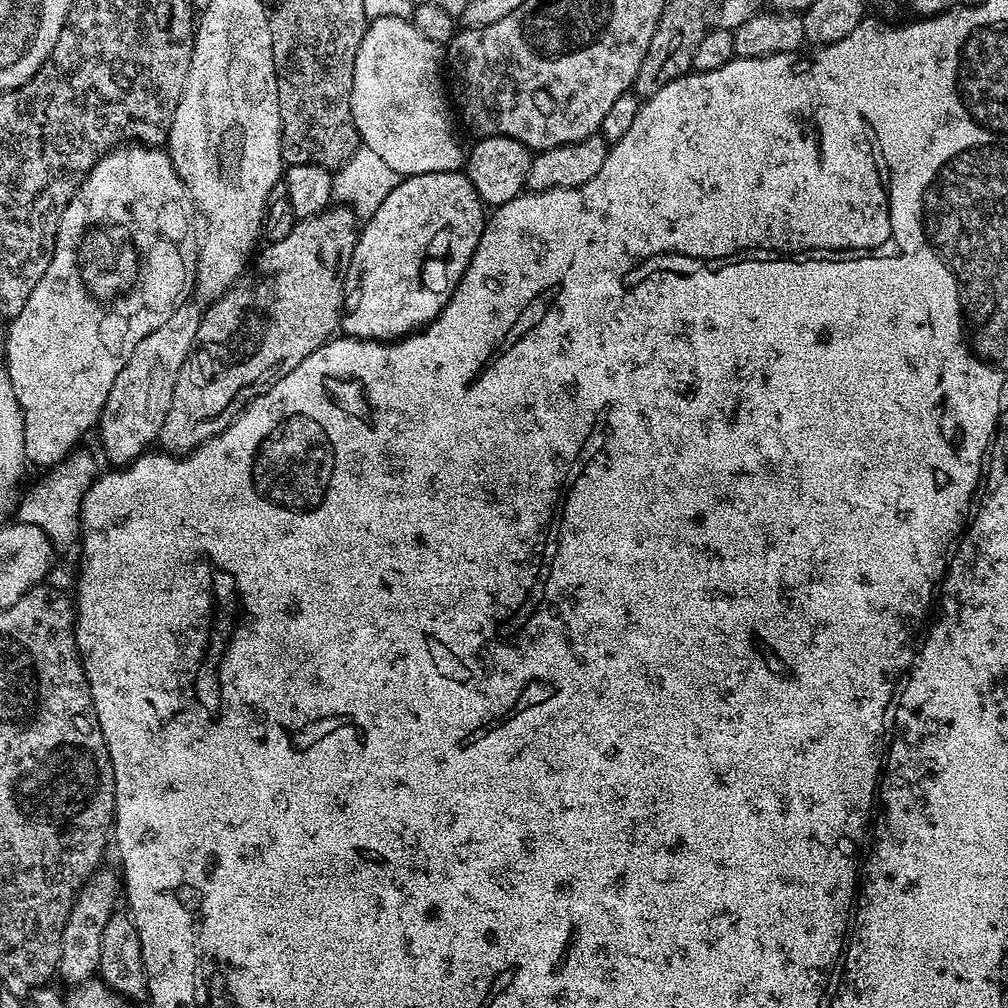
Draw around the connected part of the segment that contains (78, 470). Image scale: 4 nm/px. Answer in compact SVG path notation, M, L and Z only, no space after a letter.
M73 451L57 465L51 467L46 475L25 497L21 497L16 508L17 521L36 525L52 540L53 549L60 555L75 561L79 559L82 548L78 543L80 536L80 510L86 490L98 475L95 460L86 452Z

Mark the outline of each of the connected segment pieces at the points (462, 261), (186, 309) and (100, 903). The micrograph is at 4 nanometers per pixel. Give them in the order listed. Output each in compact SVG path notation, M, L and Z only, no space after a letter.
M463 171L427 172L417 176L403 177L400 184L394 186L394 190L390 190L390 194L386 194L386 202L382 202L382 206L378 206L378 210L374 210L374 214L367 217L359 229L352 261L348 267L348 273L344 276L344 311L340 314L339 331L345 336L353 336L355 340L395 342L405 336L411 336L421 326L436 319L436 315L446 306L446 302L450 302L466 266L470 266L470 258L474 258L474 250L478 246L478 238L484 229L485 219L486 205L474 190L470 178Z
M192 300L177 305L170 318L138 342L126 366L114 386L110 386L110 398L98 421L100 444L104 447L104 456L112 466L127 466L140 455L149 451L157 443L162 422L166 422L166 410L170 410L170 398L174 398L174 382L178 382L178 370L192 349L201 324L203 309Z
M97 870L92 875L92 879L88 883L83 884L76 900L72 904L70 914L66 918L66 926L62 930L62 942L60 943L60 966L58 969L59 979L64 979L68 986L75 985L77 982L83 981L85 978L93 977L100 967L100 947L102 946L102 930L106 930L106 922L110 922L112 913L117 911L119 901L122 896L122 880L119 875L116 876L112 872L104 872L105 870Z

